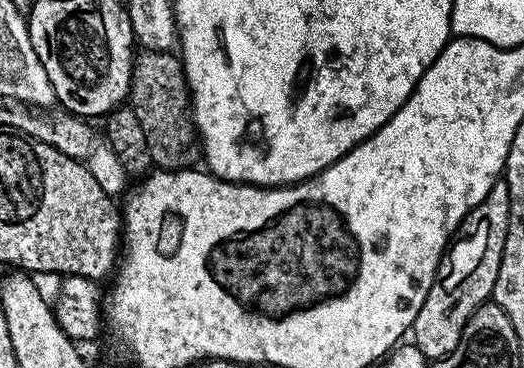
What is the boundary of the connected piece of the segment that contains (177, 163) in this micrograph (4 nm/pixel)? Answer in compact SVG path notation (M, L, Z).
M145 50L136 54L131 70L129 105L137 113L137 121L141 121L141 129L145 129L145 142L149 144L151 161L156 168L186 171L200 162L201 144L191 114L191 91L178 54Z

